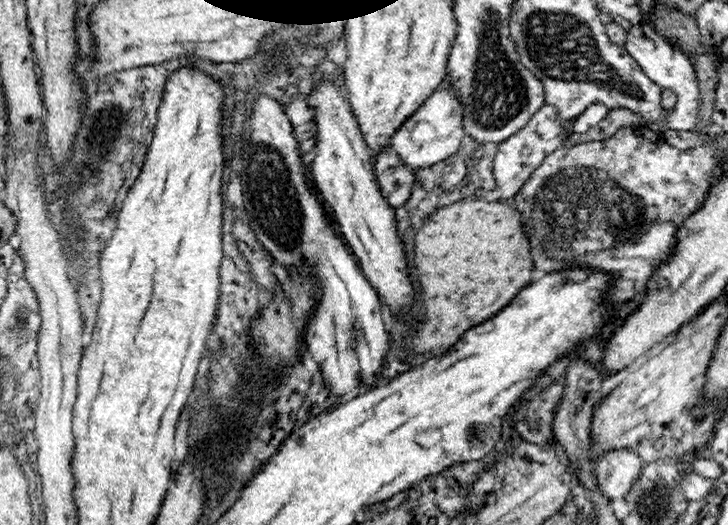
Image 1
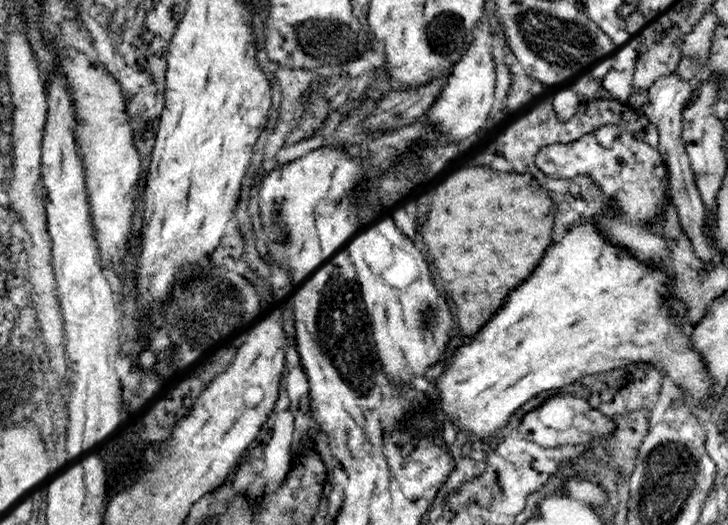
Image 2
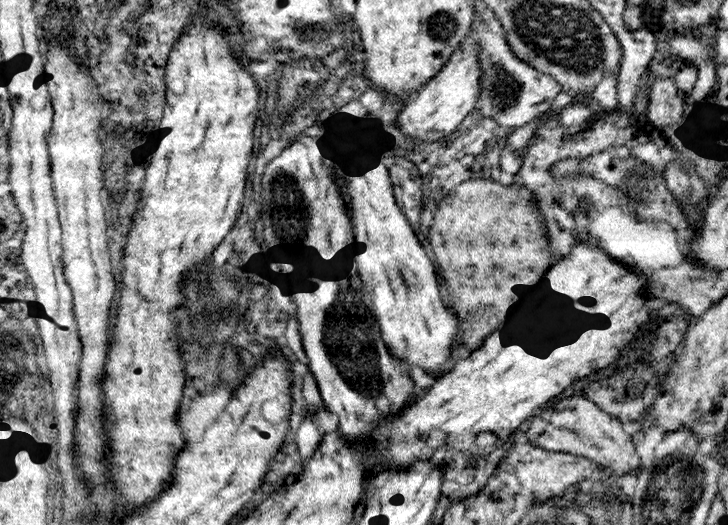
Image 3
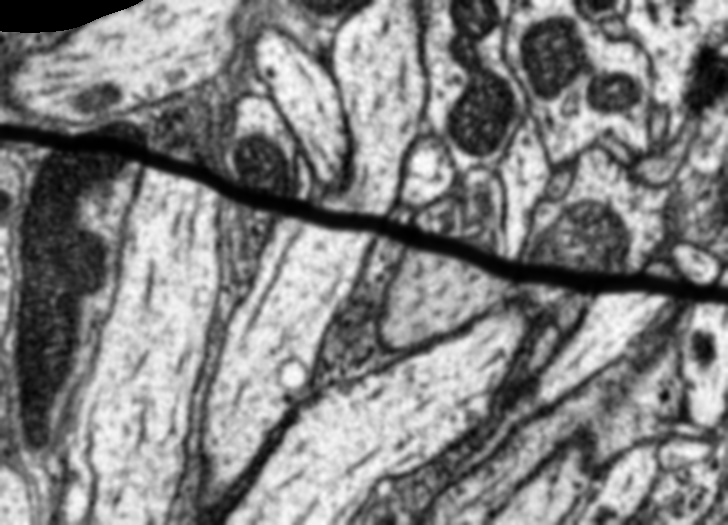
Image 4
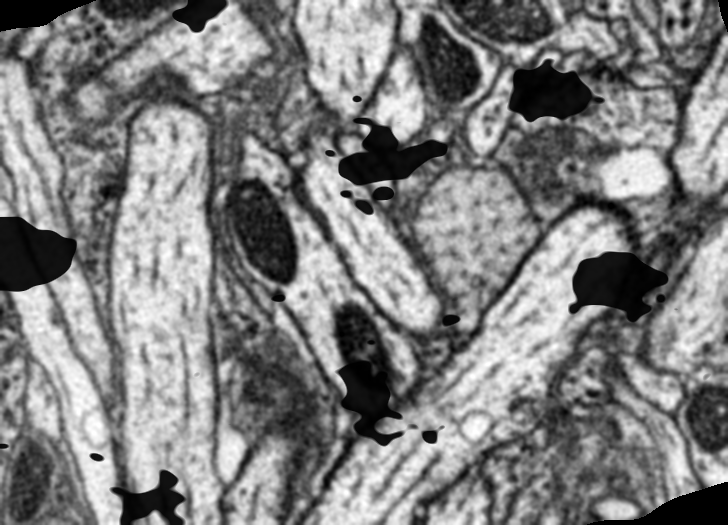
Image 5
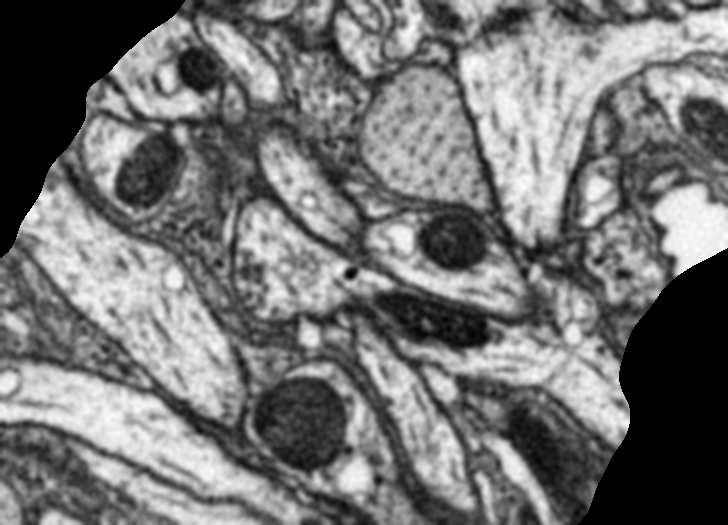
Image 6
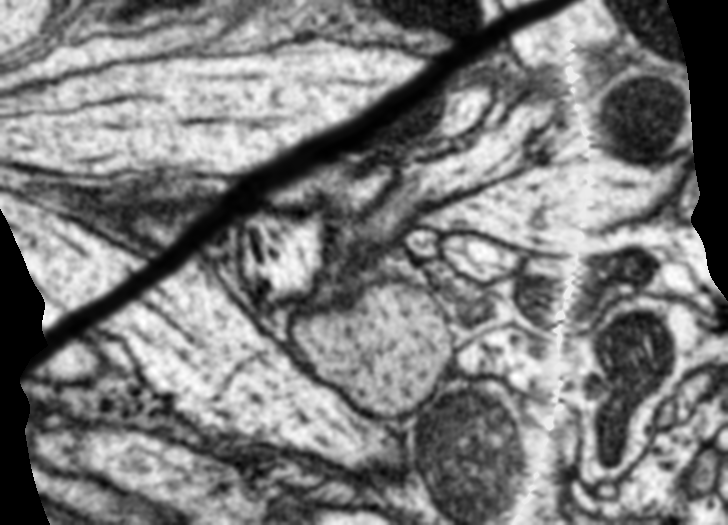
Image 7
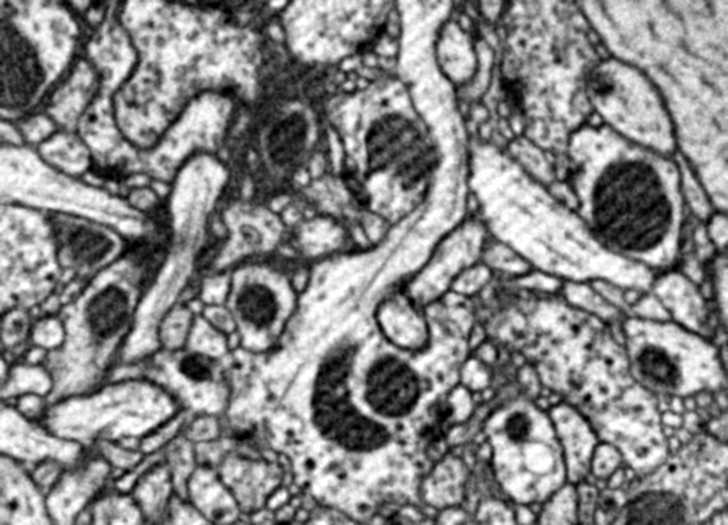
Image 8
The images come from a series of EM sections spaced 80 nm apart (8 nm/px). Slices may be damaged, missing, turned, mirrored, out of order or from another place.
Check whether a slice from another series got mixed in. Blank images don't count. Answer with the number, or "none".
8

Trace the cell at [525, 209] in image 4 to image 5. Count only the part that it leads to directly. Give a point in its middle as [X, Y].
[486, 126]

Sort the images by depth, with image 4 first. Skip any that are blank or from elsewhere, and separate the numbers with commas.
4, 7, 1, 5, 3, 2, 6

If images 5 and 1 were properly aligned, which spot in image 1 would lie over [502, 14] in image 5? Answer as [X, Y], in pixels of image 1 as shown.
[562, 52]

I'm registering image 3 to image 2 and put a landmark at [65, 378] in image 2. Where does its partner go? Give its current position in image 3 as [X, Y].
[63, 351]

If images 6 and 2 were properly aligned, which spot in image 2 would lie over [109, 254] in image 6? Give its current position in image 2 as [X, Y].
[236, 47]

